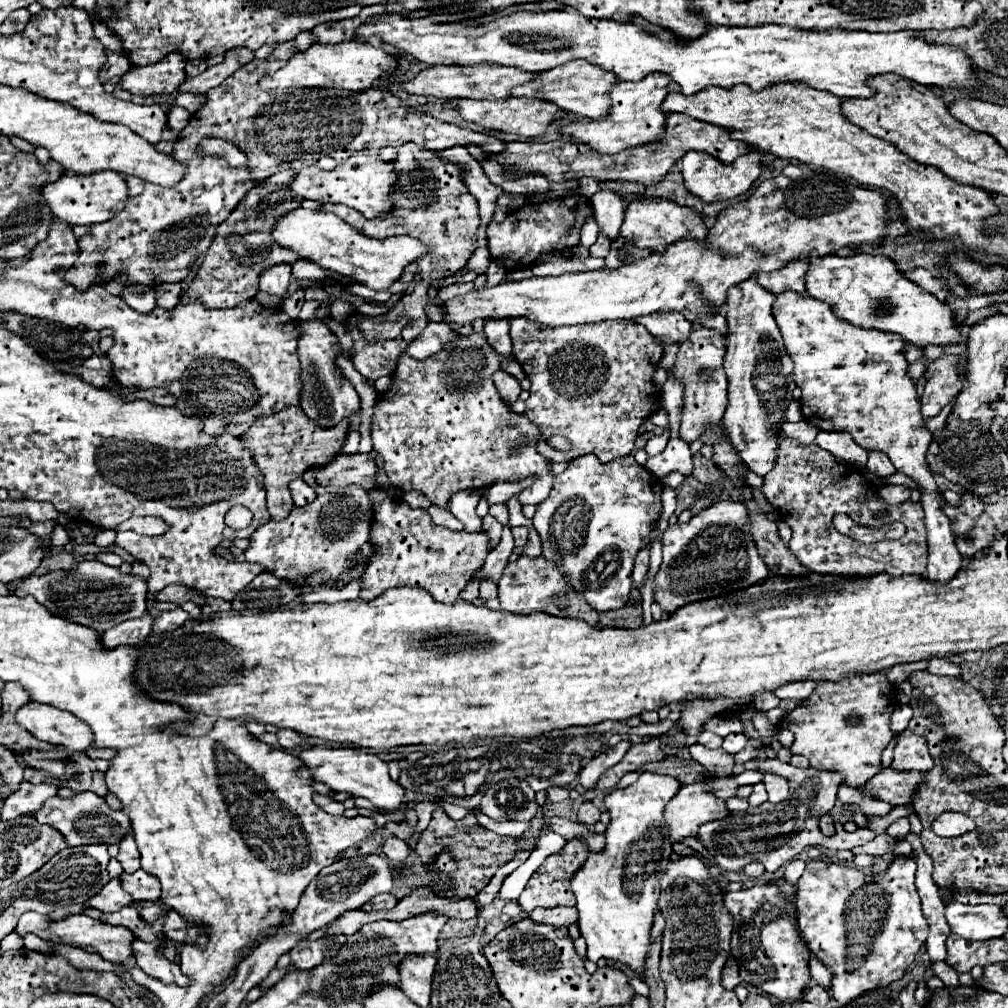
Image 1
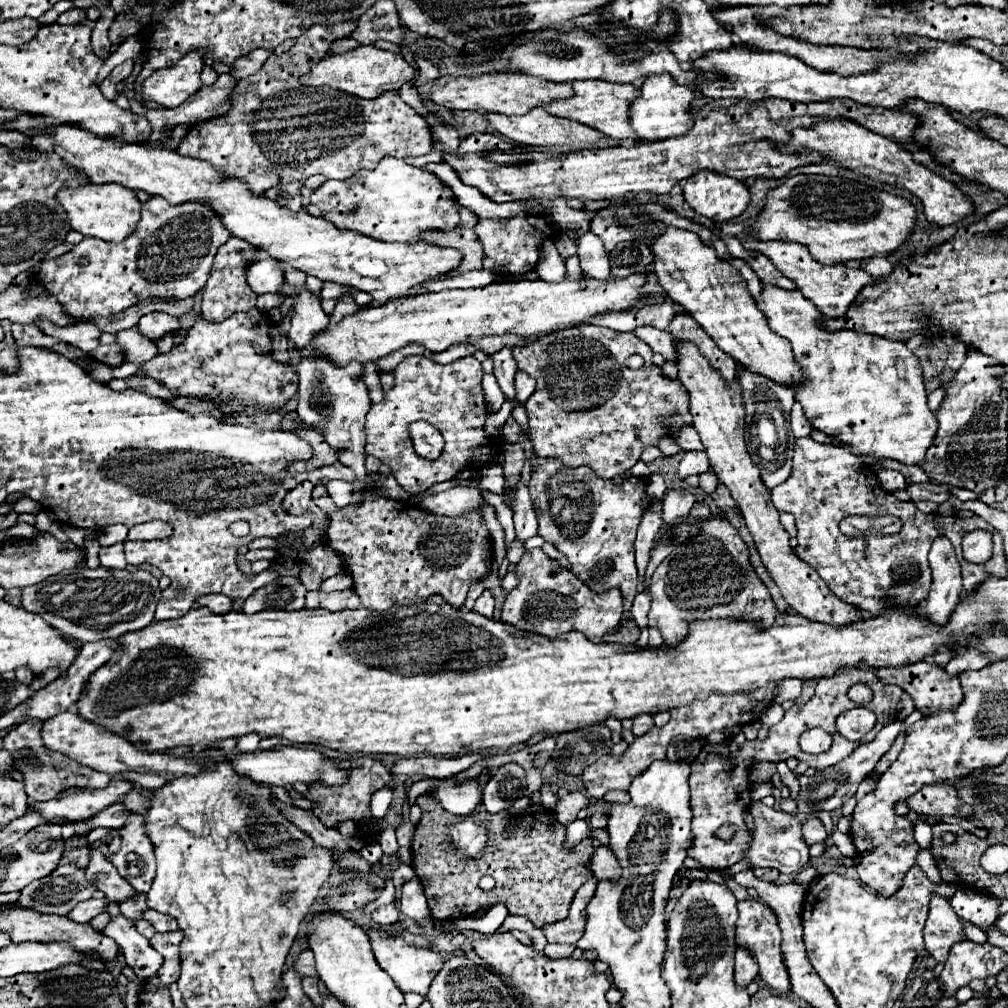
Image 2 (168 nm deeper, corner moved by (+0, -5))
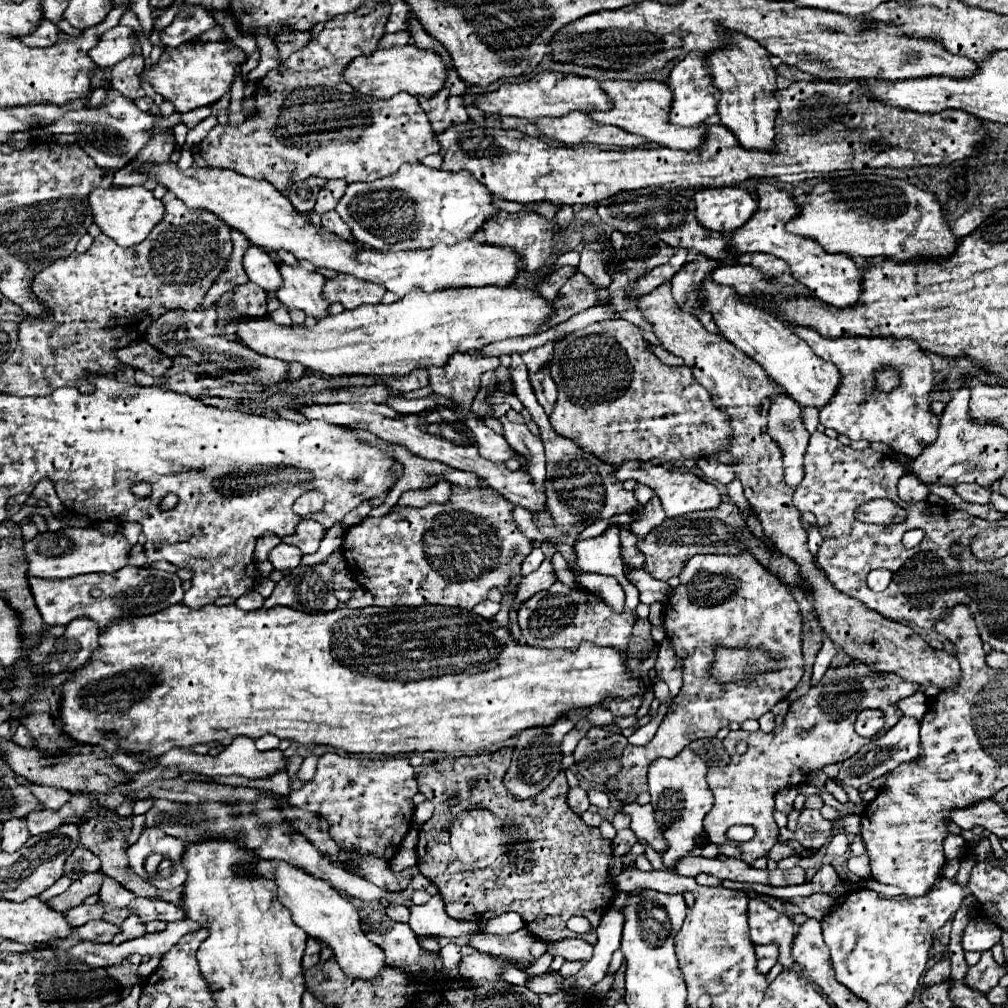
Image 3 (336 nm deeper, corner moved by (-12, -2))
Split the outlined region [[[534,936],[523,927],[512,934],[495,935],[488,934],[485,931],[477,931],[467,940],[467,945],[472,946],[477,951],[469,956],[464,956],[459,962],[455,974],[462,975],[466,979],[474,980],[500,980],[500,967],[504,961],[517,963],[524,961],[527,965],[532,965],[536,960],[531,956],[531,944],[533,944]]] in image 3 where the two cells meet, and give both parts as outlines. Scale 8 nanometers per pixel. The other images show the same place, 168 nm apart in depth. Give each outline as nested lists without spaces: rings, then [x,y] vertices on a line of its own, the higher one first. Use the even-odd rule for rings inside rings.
[[[523,927],[512,934],[495,935],[477,931],[467,940],[467,945],[477,951],[491,956],[506,958],[506,961],[517,963],[524,961],[532,965],[536,960],[531,956],[531,944],[534,936]]]
[[[475,951],[469,956],[464,956],[455,974],[466,979],[474,980],[500,980],[500,967],[506,958],[491,956]]]

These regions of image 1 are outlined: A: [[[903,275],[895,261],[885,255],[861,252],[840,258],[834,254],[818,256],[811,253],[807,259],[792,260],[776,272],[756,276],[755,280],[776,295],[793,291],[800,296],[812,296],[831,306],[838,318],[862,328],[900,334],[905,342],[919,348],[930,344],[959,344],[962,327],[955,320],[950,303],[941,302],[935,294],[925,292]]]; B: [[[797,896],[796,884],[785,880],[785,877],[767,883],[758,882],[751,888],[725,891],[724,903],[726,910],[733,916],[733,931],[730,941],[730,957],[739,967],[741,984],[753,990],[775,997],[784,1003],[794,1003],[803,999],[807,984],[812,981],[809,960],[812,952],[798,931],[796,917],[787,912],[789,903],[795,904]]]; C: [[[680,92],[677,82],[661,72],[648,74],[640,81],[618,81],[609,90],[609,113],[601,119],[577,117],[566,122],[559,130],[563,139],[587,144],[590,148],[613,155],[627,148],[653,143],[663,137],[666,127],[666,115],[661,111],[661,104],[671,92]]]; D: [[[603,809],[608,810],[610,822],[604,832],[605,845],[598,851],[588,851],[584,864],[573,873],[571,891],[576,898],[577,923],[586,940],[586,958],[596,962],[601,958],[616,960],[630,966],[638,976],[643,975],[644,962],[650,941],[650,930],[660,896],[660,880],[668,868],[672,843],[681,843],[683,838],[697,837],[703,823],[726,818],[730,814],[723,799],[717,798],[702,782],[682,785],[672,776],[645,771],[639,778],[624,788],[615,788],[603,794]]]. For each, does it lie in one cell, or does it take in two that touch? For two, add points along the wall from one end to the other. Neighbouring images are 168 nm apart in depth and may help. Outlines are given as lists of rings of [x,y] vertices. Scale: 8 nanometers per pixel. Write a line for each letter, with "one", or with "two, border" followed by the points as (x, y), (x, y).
A: two, border (807, 259), (809, 264), (805, 275), (805, 288), (808, 294)
B: one
C: one
D: two, border (682, 785), (663, 808), (663, 821), (666, 825), (669, 839), (672, 842)

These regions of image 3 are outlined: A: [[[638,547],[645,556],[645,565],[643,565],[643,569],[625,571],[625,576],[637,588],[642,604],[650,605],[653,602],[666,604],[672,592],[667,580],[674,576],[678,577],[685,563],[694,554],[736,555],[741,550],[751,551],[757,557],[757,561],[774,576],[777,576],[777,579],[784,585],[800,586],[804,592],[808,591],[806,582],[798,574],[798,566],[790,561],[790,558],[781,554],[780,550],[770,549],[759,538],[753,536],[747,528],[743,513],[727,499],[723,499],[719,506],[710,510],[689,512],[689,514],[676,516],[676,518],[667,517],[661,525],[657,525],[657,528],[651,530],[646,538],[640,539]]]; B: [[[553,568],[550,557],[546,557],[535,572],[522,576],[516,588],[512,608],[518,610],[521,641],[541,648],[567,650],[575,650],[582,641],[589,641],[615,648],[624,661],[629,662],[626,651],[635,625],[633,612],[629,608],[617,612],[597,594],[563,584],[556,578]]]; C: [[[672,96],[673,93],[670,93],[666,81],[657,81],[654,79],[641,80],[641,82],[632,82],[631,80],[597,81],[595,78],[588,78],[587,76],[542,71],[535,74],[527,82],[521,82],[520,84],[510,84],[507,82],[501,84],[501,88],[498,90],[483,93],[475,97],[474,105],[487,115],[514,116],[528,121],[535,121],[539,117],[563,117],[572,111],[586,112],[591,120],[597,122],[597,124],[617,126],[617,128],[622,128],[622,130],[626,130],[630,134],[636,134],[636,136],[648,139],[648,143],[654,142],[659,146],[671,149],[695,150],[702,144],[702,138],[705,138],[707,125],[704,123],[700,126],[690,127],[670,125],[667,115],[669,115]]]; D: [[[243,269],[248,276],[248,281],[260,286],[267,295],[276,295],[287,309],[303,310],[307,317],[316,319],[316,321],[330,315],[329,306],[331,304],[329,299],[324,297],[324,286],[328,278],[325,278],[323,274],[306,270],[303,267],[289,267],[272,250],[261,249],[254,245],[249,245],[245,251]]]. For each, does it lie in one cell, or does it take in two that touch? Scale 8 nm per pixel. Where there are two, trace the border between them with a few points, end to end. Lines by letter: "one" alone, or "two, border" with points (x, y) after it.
A: two, border (641, 569), (644, 569), (652, 577), (666, 581)
B: two, border (557, 581), (545, 589), (536, 591), (517, 609)
C: two, border (600, 81), (600, 89), (608, 98), (609, 106), (603, 110), (591, 109), (586, 113)
D: two, border (265, 251), (278, 264), (282, 276), (282, 283), (276, 294)

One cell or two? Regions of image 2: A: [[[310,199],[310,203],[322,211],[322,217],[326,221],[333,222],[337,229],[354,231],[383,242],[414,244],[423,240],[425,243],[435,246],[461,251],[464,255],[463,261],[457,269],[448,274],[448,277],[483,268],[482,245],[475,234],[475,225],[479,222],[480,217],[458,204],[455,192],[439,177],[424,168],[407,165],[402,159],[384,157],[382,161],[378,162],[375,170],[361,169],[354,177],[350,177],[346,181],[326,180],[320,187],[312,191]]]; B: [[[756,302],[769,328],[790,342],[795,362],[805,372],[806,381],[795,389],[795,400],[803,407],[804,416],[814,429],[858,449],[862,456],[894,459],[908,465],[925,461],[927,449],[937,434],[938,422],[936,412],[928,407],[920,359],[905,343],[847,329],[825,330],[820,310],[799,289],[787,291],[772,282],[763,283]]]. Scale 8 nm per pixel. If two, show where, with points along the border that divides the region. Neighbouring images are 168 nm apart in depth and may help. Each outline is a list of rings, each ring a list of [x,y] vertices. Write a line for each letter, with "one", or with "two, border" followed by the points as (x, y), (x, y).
A: two, border (458, 204), (459, 221), (456, 227), (449, 230), (427, 230), (421, 236), (422, 239)
B: one

